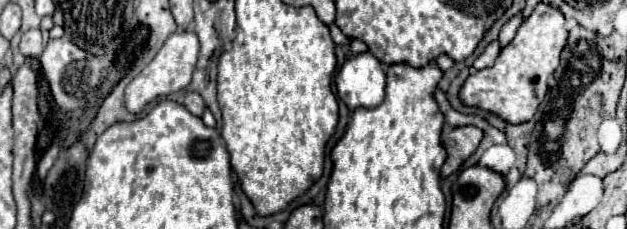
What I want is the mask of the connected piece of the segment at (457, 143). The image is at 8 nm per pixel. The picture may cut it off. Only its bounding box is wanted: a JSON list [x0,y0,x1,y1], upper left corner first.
[442,126,484,176]

